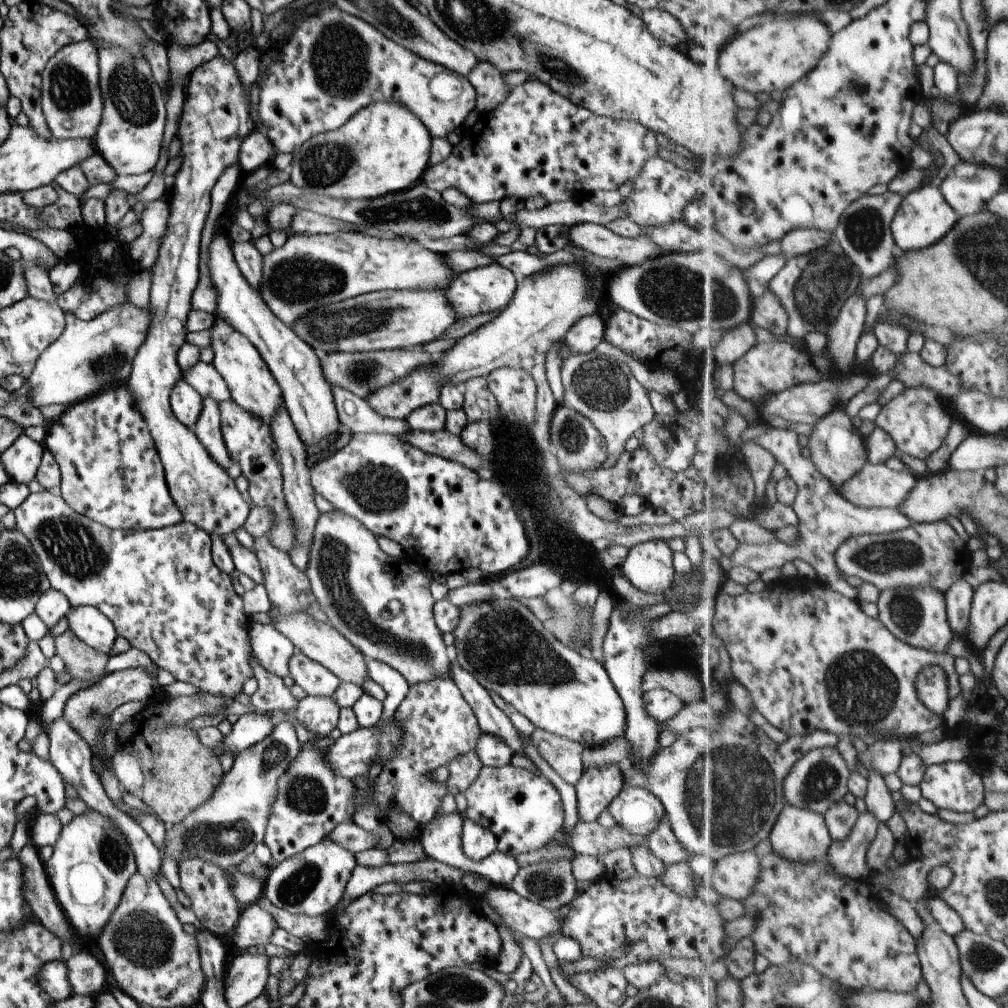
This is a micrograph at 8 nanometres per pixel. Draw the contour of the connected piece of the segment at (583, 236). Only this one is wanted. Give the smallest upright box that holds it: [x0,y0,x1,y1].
[568,222,666,267]

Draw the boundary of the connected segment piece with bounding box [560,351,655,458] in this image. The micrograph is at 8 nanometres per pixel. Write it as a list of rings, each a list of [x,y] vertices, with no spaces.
[[[594,351],[572,356],[562,363],[560,376],[565,390],[565,405],[588,418],[596,426],[596,430],[602,433],[607,458],[621,455],[625,451],[626,440],[636,430],[654,420],[653,396],[632,374],[630,367],[619,358]]]

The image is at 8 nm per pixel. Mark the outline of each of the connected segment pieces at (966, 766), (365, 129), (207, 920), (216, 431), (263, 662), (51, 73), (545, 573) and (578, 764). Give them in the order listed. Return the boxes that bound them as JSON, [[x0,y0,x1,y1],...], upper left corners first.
[[921,760,987,812],[289,101,432,200],[179,858,241,937],[193,398,230,468],[250,621,296,678],[42,39,104,139],[499,564,562,601],[530,729,583,784]]

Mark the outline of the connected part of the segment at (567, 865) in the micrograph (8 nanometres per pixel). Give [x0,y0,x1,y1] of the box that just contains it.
[510,860,578,911]

